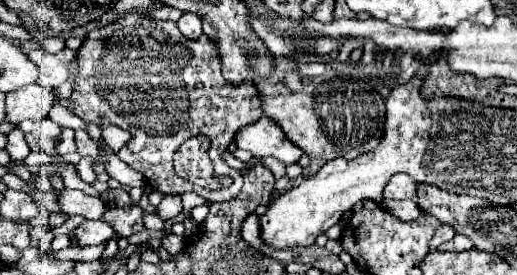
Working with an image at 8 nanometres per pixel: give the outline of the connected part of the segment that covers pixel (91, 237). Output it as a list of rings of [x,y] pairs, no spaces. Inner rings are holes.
[[[84,219],[84,221],[74,229],[74,239],[76,239],[76,245],[78,245],[78,247],[98,245],[98,243],[102,243],[102,241],[108,241],[112,235],[114,235],[114,229],[112,229],[108,223],[100,221],[100,219],[96,219],[96,221]]]

